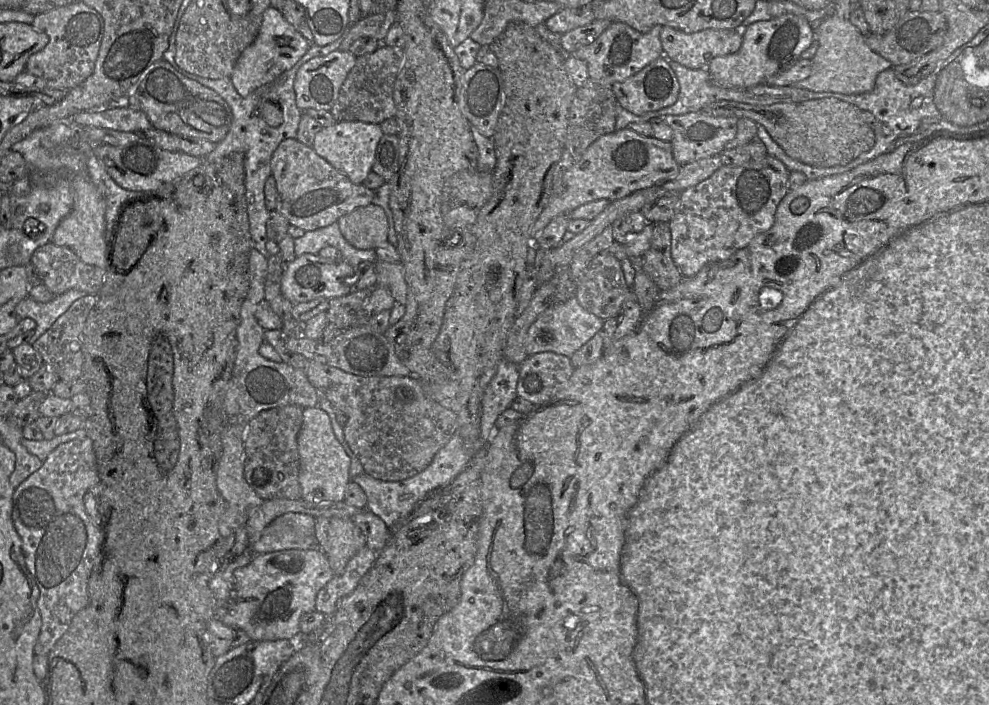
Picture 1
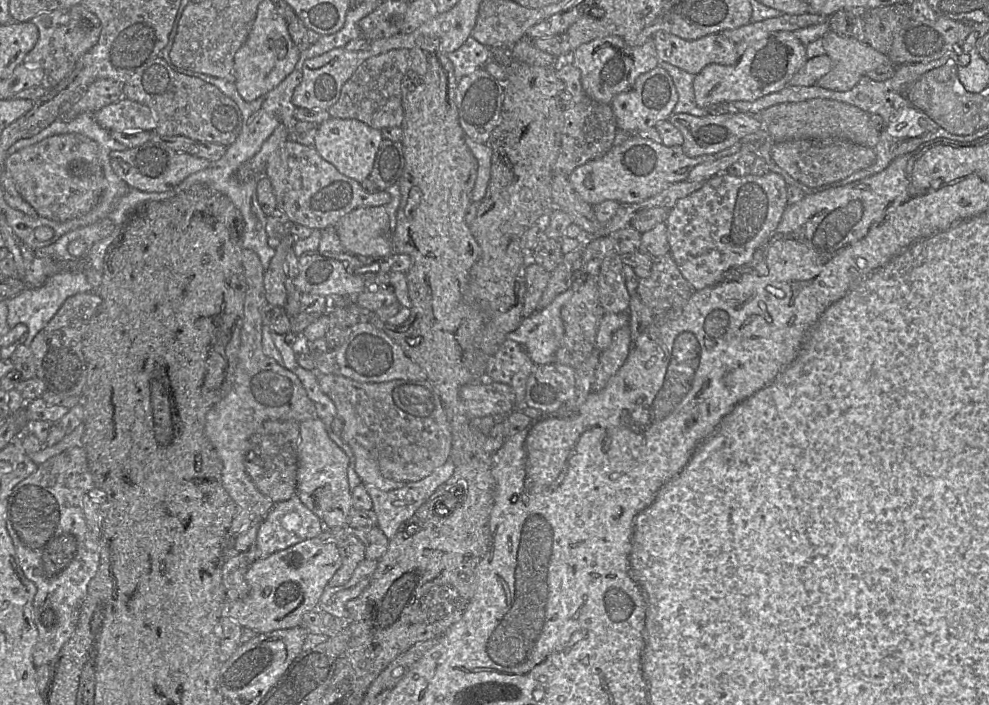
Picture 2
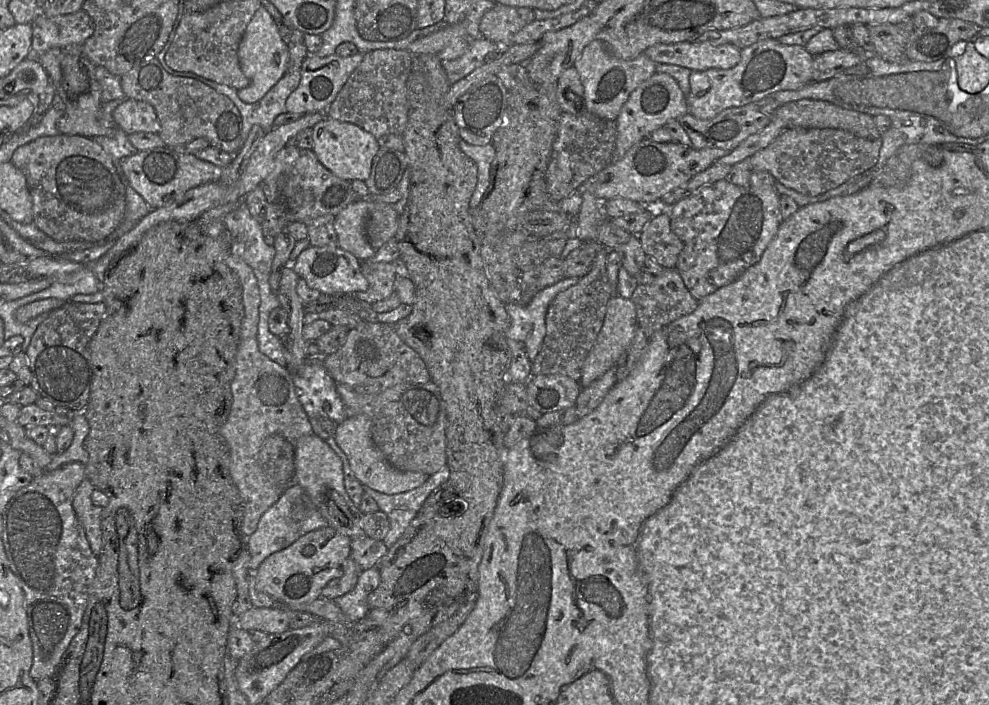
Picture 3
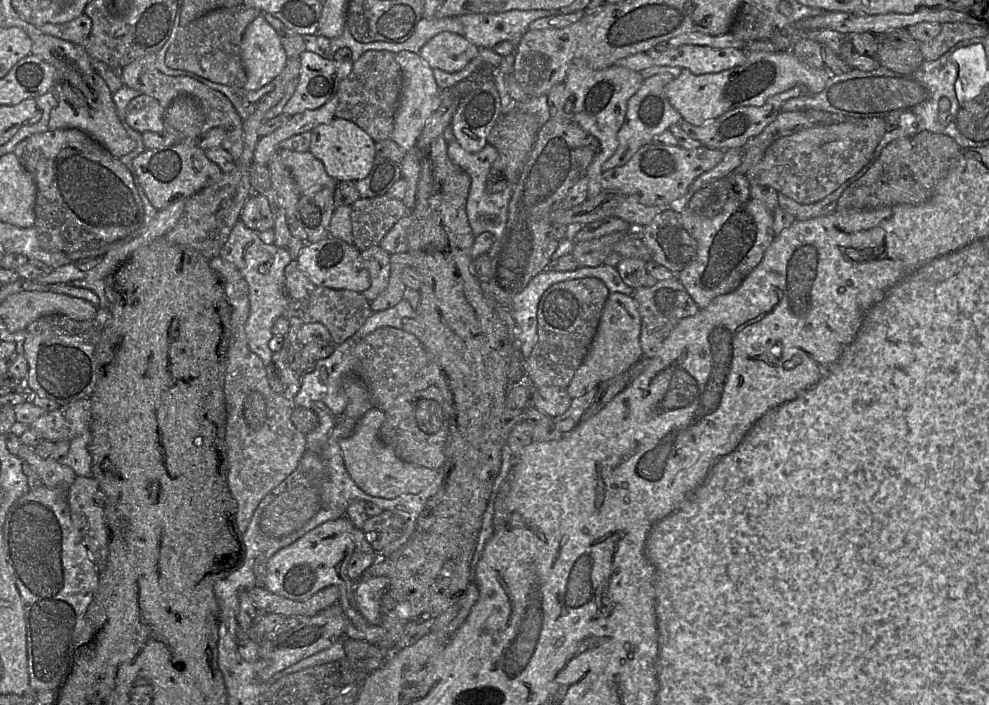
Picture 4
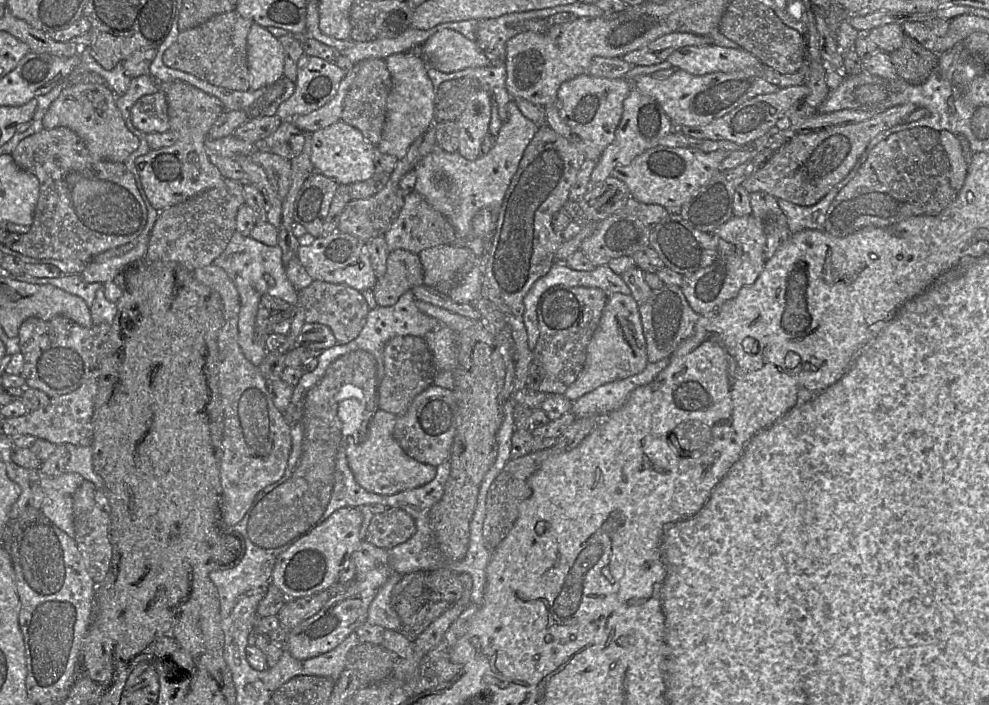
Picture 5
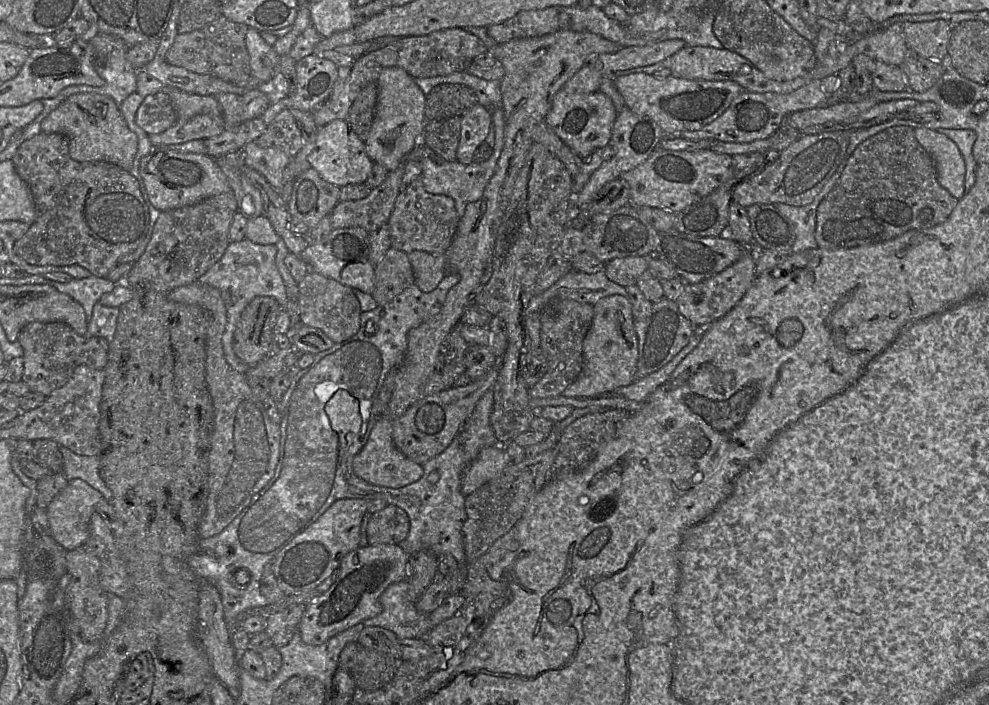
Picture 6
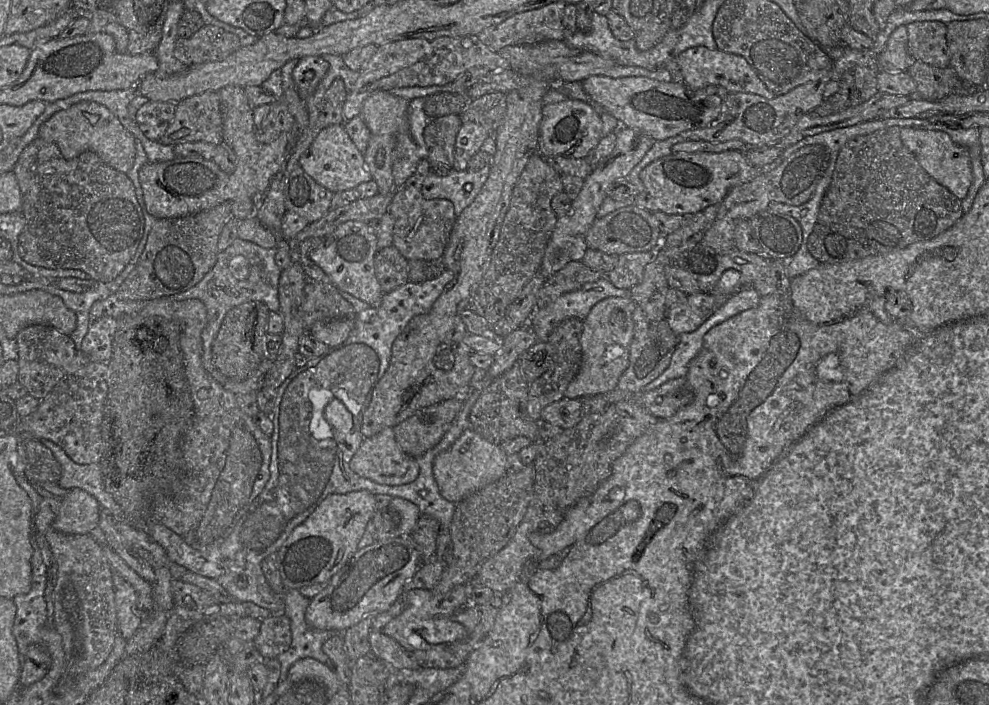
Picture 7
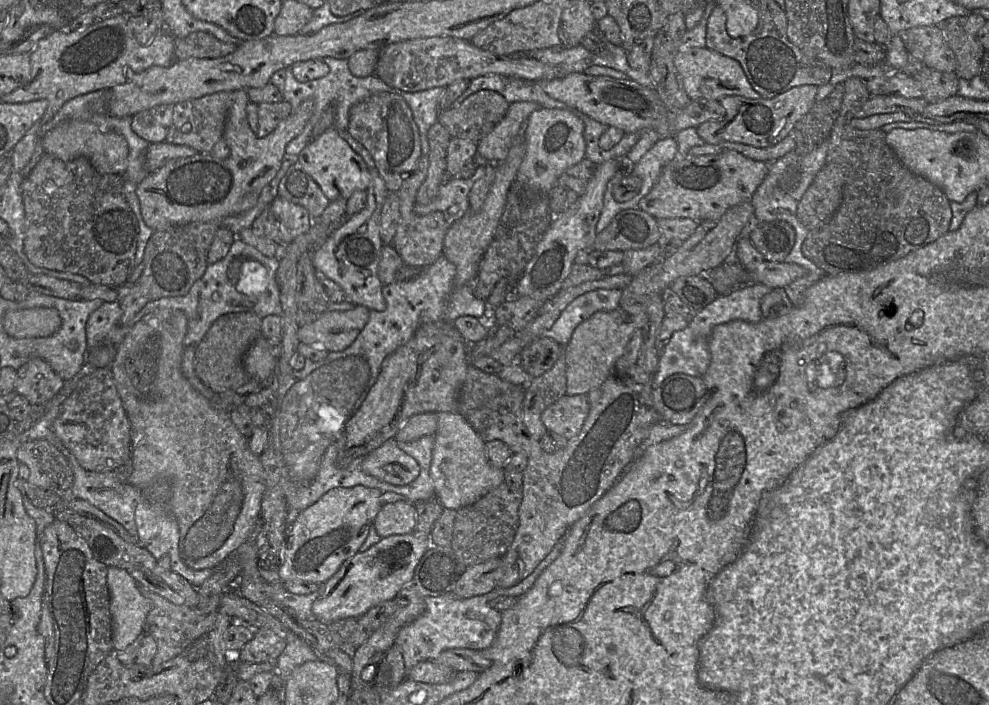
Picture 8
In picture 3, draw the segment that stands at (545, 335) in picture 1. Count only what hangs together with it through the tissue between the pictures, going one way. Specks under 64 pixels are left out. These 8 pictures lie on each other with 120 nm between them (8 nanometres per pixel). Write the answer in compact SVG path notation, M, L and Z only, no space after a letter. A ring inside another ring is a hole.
M564 278L539 291L527 305L507 302L505 310L510 319L506 338L522 342L525 353L532 363L537 356L546 334L545 318L547 309L555 296L575 285L580 278Z

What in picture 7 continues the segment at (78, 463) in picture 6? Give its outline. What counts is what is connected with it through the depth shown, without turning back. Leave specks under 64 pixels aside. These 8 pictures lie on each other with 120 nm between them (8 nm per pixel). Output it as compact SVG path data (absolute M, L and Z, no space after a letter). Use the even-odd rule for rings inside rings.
M40 439L55 455L62 467L62 476L58 482L61 488L70 490L81 488L94 496L103 510L107 510L118 520L125 521L121 506L106 490L102 463L78 464L56 443Z

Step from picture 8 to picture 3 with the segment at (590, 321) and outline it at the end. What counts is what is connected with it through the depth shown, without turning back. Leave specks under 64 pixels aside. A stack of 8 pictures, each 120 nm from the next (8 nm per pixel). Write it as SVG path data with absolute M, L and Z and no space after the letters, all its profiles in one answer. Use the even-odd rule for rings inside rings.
M613 295L607 303L603 325L582 367L582 374L579 380L581 388L589 386L606 371L619 363L634 337L636 327L636 309L632 300Z

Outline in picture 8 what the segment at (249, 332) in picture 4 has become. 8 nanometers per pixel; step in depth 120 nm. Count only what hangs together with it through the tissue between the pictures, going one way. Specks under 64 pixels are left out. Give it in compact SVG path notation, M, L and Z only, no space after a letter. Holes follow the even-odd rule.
M235 239L227 255L220 261L208 265L204 275L197 280L184 296L164 297L148 302L131 320L133 327L142 317L164 309L181 310L187 317L184 353L181 370L190 384L204 397L211 399L214 391L198 377L194 367L196 348L213 322L221 315L236 312L253 312L261 319L268 315L281 316L282 308L279 286L276 279L279 261L263 255L253 246Z

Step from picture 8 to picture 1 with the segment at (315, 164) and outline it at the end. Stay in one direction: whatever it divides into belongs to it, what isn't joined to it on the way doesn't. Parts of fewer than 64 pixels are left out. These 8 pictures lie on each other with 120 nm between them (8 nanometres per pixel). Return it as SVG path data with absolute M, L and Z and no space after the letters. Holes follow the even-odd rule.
M336 121L333 125L322 127L316 134L312 148L337 171L344 174L352 183L362 184L372 170L378 143L384 135L380 124L365 123L362 121Z

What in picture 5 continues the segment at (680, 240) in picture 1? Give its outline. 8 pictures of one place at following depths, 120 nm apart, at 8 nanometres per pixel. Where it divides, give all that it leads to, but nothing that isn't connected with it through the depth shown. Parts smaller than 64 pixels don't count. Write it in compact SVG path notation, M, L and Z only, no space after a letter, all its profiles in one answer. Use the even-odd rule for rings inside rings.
M753 215L732 216L713 233L718 241L715 261L688 275L683 275L681 290L690 307L699 315L715 312L726 301L734 298L741 288L753 284L763 271L767 236Z

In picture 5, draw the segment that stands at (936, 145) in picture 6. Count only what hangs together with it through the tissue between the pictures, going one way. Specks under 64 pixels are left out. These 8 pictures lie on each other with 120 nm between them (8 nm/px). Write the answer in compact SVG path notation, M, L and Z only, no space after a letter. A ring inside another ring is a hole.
M940 131L939 141L949 162L950 185L958 193L964 184L967 174L967 162L962 145L957 136L949 131Z

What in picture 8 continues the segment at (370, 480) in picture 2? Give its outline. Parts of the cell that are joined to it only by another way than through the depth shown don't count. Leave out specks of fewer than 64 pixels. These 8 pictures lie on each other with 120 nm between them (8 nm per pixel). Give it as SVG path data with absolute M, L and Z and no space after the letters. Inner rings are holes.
M395 438L367 454L361 468L364 473L395 486L413 482L420 472L417 461L397 446Z

